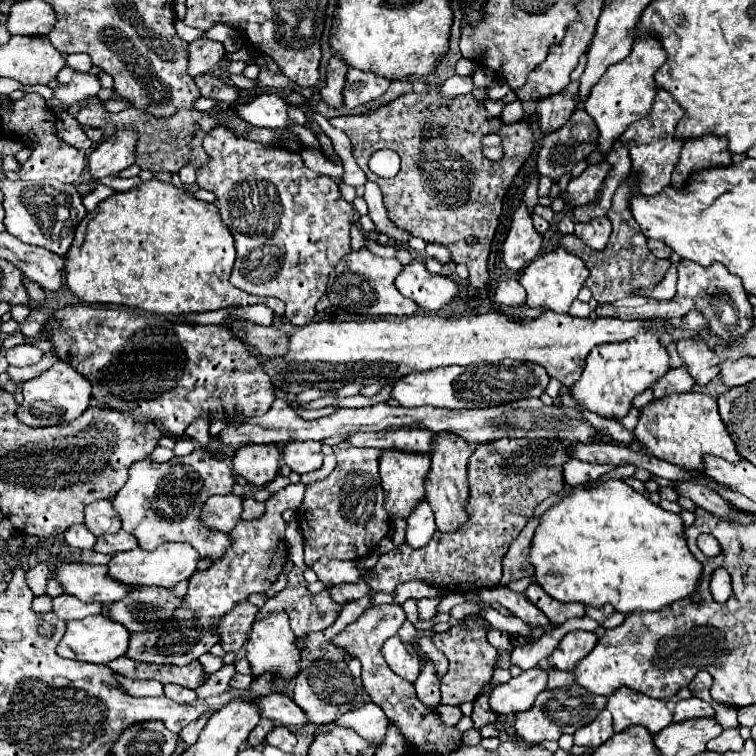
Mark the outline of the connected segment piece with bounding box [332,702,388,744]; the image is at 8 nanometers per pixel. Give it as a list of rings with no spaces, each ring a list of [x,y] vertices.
[[[368,702],[366,706],[336,718],[332,724],[356,728],[356,732],[360,736],[364,736],[370,744],[380,744],[386,738],[386,728],[388,728],[388,724],[384,724],[384,722],[386,722],[384,712],[380,712],[380,708],[376,704]]]

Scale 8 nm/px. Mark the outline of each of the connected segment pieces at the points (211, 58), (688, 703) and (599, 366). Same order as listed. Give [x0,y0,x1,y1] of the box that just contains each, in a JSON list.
[[188,38,224,78],[674,698,716,722],[570,332,670,418]]

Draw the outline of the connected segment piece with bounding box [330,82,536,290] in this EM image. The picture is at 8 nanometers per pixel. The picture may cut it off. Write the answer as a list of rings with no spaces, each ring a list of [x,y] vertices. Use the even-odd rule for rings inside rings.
[[[428,82],[428,92],[408,92],[376,110],[368,110],[362,114],[348,114],[330,118],[330,124],[346,132],[346,136],[352,140],[354,156],[358,166],[366,172],[370,182],[376,182],[380,186],[380,192],[384,196],[384,206],[388,210],[388,218],[398,226],[408,230],[412,236],[420,236],[426,242],[442,244],[450,250],[454,264],[466,264],[470,270],[472,286],[482,290],[488,282],[488,256],[490,256],[490,244],[494,240],[498,220],[502,214],[502,200],[512,186],[516,174],[524,166],[524,162],[532,156],[536,148],[534,134],[530,130],[530,124],[526,120],[504,124],[502,118],[490,116],[490,112],[484,108],[482,102],[478,102],[472,94],[468,96],[442,96],[440,84]],[[486,134],[498,134],[502,138],[504,146],[504,160],[492,162],[482,154],[482,138]],[[390,148],[400,156],[400,172],[394,178],[378,178],[368,168],[368,158],[372,152]],[[468,236],[476,236],[478,244],[470,246],[466,244]]]

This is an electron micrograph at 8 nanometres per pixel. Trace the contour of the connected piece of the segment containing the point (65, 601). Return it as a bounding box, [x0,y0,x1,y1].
[52,594,102,622]

